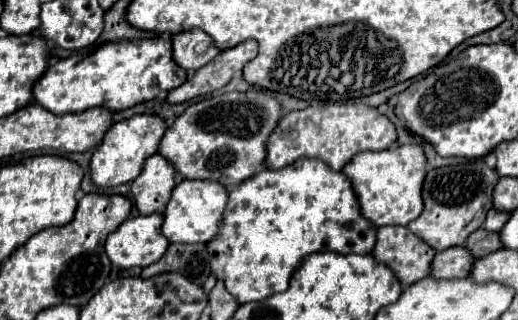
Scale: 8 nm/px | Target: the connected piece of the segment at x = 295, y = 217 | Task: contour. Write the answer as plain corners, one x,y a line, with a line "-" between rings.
304,158
280,170
262,170
232,188
228,192
228,204
224,208
218,234
206,244
206,252
210,256
210,272
214,278
222,280
226,290
240,304
246,304
284,292
294,268
298,268
306,254
368,254
374,246
374,236
376,226
370,226
370,222
360,216
360,206
348,178
342,172
328,170
320,160

